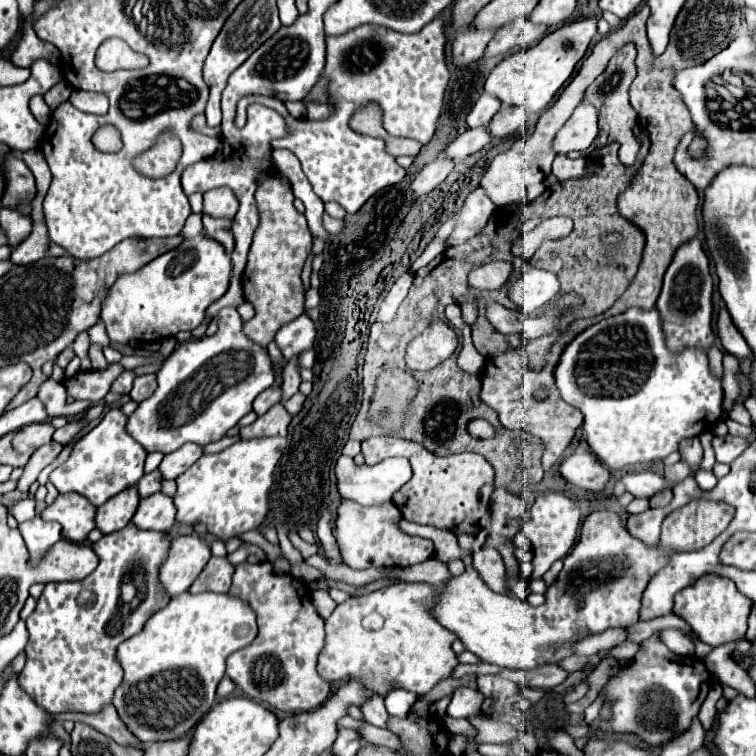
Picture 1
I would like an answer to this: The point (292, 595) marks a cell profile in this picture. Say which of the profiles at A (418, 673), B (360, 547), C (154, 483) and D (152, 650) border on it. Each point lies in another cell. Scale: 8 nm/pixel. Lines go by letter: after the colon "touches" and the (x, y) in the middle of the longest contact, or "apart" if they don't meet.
A: touches (319, 653)
B: apart
C: apart
D: touches (255, 622)

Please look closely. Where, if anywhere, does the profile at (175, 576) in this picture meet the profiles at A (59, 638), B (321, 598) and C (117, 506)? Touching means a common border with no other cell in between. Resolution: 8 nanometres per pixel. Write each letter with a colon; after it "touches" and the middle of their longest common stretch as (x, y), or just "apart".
A: touches (160, 568)
B: apart
C: apart

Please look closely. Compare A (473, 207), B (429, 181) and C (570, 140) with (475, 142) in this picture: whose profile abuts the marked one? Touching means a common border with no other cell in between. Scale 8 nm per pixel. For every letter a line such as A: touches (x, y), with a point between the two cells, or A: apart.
A: apart
B: touches (446, 156)
C: apart

